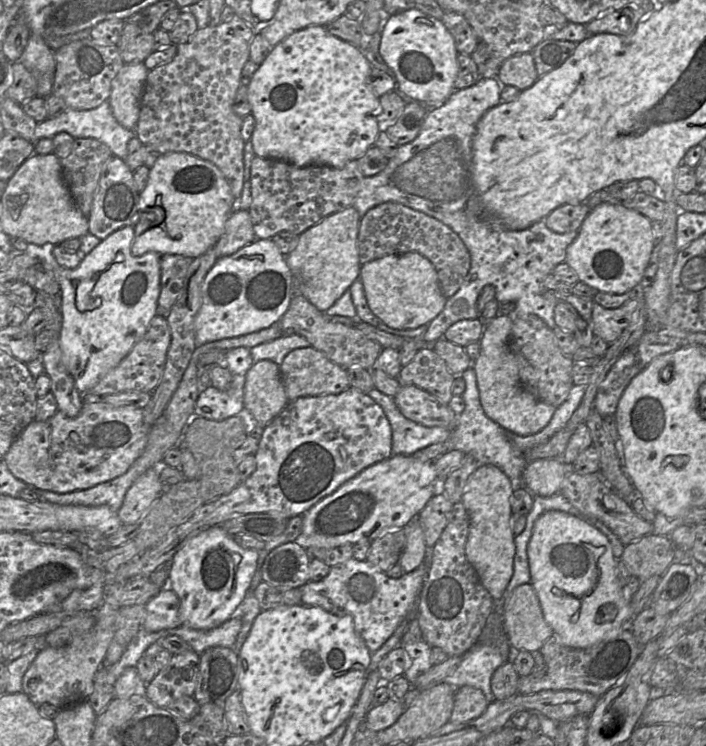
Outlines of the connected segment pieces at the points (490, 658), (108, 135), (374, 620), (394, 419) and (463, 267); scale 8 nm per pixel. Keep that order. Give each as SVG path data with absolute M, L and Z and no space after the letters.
M508 636L498 638L492 644L476 644L462 656L456 670L444 679L454 688L473 686L480 689L490 703L495 700L491 690L493 673L514 655Z
M104 101L101 105L90 110L67 109L55 118L47 118L39 122L35 128L36 138L52 139L56 134L66 132L75 139L77 138L94 138L106 144L112 151L113 156L126 160L128 143L135 136L135 132L123 127L114 117L109 101Z
M427 547L427 560L421 566L398 579L388 577L367 561L354 558L332 566L323 580L310 581L300 587L302 604L319 606L337 616L351 616L355 631L373 653L392 636L408 613L416 610L417 615L417 602L430 566L431 550Z
M375 388L367 395L381 406L389 420L393 455L412 455L430 445L446 441L451 435L452 429L439 426L426 427L407 419L400 412L393 397Z
M396 202L379 204L361 217L358 253L362 266L387 255L408 252L418 252L433 264L441 291L447 299L458 291L470 270L470 253L462 239L449 226L434 217Z

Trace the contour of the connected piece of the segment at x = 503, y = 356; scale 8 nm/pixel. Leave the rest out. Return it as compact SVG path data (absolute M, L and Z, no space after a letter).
M509 316L494 317L485 324L479 341L480 353L472 367L485 414L507 431L529 436L538 433L549 423L556 407L538 400L521 385L518 363L509 348L512 326L513 320Z

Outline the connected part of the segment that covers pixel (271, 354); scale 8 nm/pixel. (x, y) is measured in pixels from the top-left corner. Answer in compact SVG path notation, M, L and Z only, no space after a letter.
M287 334L254 346L250 348L250 352L253 364L260 360L271 360L280 365L292 350L309 346L311 345L305 337L297 334Z

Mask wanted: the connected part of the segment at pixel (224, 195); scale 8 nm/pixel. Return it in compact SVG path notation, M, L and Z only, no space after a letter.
M186 152L161 154L150 168L145 189L139 193L131 252L134 256L157 252L199 257L215 247L234 210L229 183L215 164Z

